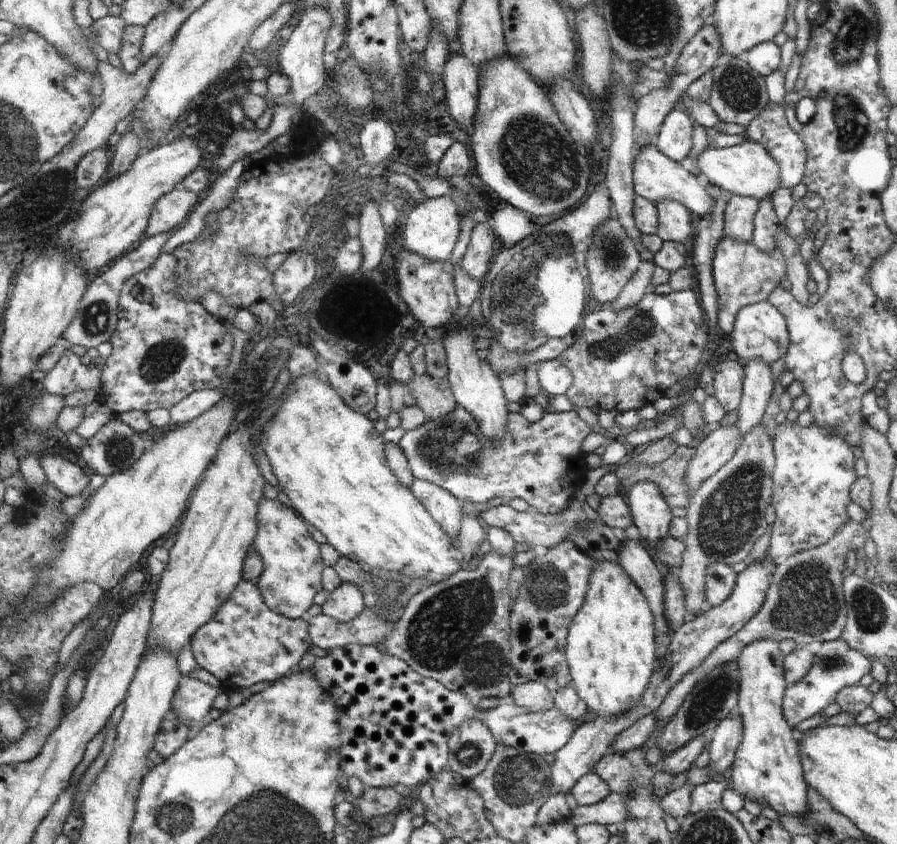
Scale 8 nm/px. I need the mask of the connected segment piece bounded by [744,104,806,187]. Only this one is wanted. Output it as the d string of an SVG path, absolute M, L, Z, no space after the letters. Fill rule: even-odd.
M767 104L766 108L761 110L761 113L757 114L757 117L748 123L744 134L748 141L763 146L766 154L769 154L773 158L775 165L778 167L778 176L781 184L792 187L801 183L806 153L797 134L787 125L781 105Z

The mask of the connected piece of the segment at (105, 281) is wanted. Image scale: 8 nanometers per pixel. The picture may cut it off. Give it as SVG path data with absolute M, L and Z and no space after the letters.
M164 233L145 238L138 248L126 252L122 257L115 260L108 269L105 268L103 274L92 278L92 282L88 286L88 292L81 302L77 317L73 320L72 326L69 326L69 329L65 332L64 338L73 345L84 347L91 353L99 344L109 342L115 330L117 330L120 295L125 287L125 281L153 267L171 236L171 233Z

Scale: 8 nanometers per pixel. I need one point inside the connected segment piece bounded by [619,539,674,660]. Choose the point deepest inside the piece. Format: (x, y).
(634, 558)

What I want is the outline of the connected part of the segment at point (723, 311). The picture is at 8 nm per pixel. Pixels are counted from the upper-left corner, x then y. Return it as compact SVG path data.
M722 237L714 249L711 275L717 294L717 331L720 335L732 333L736 314L745 306L765 301L784 278L784 261L774 248L772 254L757 251L750 242L737 243Z

